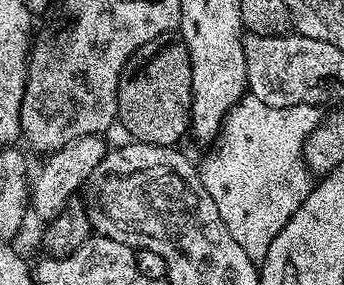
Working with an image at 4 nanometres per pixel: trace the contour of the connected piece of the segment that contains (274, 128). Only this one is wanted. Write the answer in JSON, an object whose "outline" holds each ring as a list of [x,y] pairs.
{"outline":[[[245,94],[233,105],[221,125],[218,143],[211,149],[212,156],[205,158],[204,165],[199,165],[200,181],[206,186],[210,198],[214,198],[214,206],[218,206],[222,222],[226,222],[234,242],[246,250],[251,260],[263,262],[266,250],[270,250],[270,242],[282,234],[282,226],[290,222],[294,210],[303,208],[306,198],[312,193],[314,174],[304,161],[304,143],[320,125],[320,112],[321,109],[314,104],[299,104],[289,108],[266,106],[258,102],[258,98]]]}

